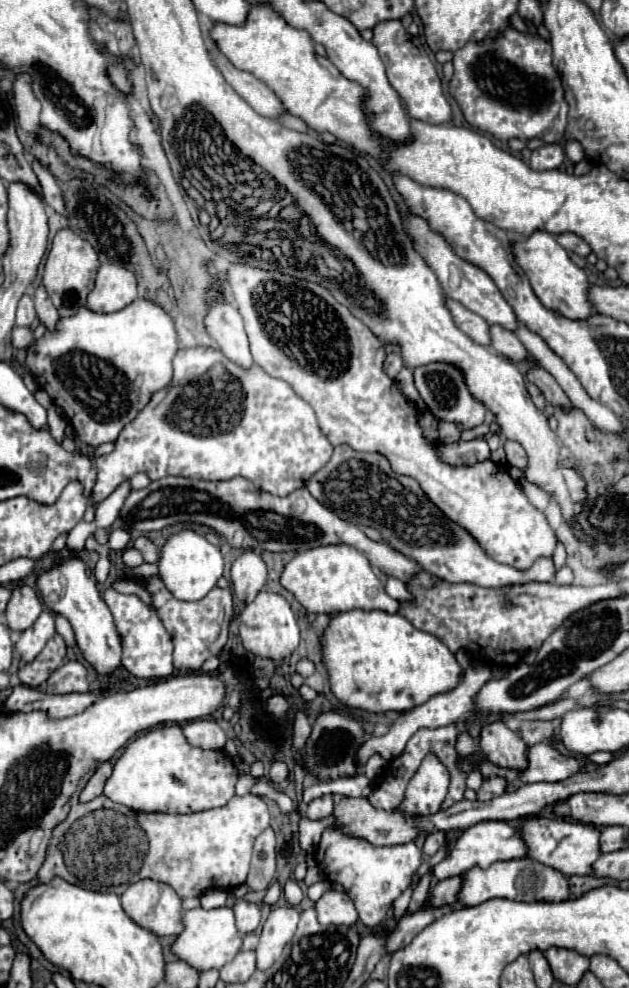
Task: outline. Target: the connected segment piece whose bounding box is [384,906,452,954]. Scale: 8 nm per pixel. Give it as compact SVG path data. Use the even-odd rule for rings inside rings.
M446 906L446 908L428 908L428 910L420 910L420 912L416 912L416 914L406 914L406 916L398 922L396 930L386 938L384 950L390 952L390 954L402 950L406 944L410 944L410 940L412 940L422 928L426 928L430 922L434 922L436 918L440 918L442 914L446 914L446 912L450 912L450 910L452 910L452 908Z

